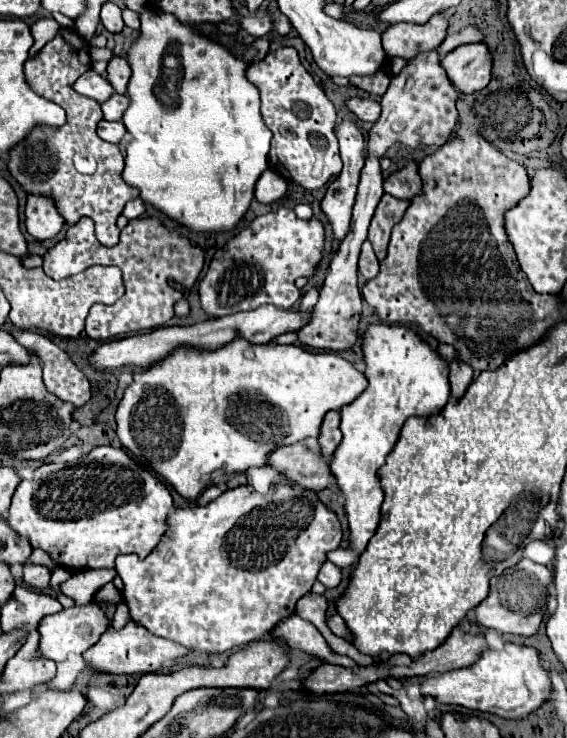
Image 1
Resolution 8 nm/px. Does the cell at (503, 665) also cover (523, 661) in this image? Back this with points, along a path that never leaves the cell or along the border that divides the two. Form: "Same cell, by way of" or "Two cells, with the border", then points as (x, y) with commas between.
Same cell, by way of (510, 668)

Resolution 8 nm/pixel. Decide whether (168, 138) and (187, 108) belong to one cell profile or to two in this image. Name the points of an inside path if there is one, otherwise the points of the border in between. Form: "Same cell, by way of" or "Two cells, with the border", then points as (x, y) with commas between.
Same cell, by way of (176, 123)

